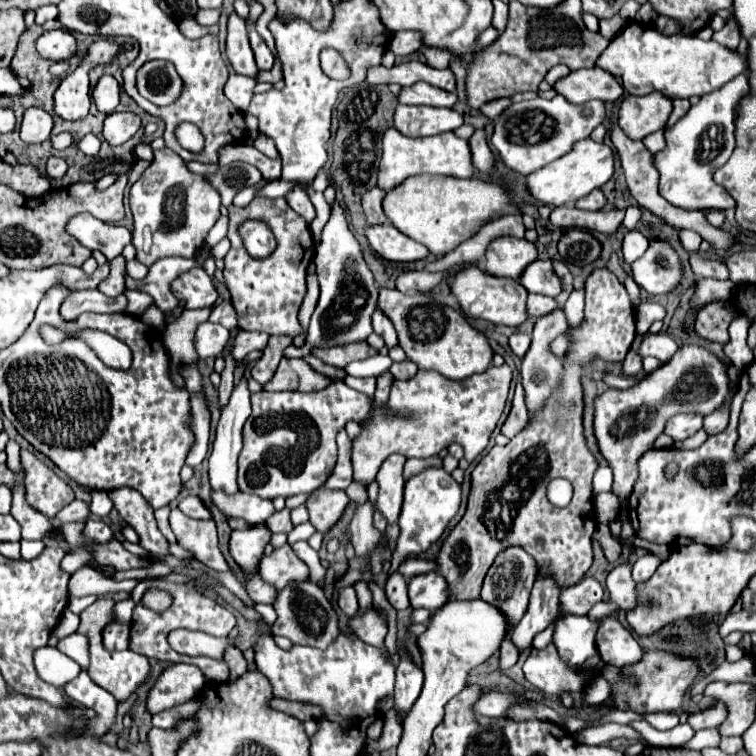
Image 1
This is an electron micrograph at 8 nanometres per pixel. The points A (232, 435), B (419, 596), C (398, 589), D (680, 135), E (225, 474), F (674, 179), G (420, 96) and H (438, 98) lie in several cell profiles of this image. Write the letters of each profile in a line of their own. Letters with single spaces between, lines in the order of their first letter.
A E
B
C
D F
G H

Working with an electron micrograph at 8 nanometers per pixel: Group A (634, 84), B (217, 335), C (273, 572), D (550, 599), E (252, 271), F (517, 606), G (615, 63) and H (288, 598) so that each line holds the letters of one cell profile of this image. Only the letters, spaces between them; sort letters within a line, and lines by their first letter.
A G
B
C
D
E
F
H

